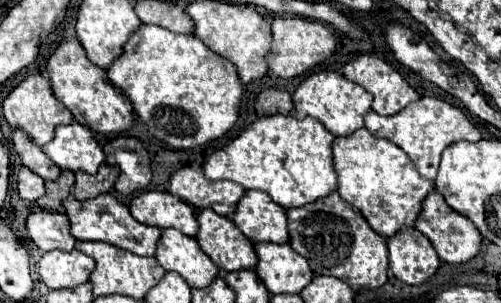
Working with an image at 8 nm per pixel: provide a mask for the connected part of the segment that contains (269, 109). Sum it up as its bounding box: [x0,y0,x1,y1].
[254,87,294,117]

